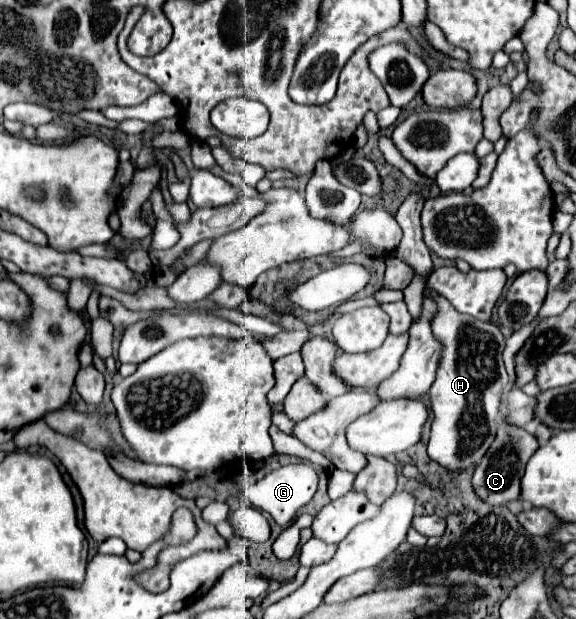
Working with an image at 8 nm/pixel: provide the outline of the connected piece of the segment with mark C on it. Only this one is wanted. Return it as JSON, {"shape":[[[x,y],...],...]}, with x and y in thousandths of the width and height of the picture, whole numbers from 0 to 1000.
{"shape":[[[870,685],[863,691],[859,714],[852,717],[849,730],[839,737],[839,743],[832,746],[832,753],[825,756],[825,766],[818,772],[825,798],[852,817],[870,817],[870,814],[880,814],[887,808],[898,808],[901,805],[901,775],[911,763],[915,743],[929,733],[929,727],[932,727],[929,704],[908,698],[894,688]]]}

